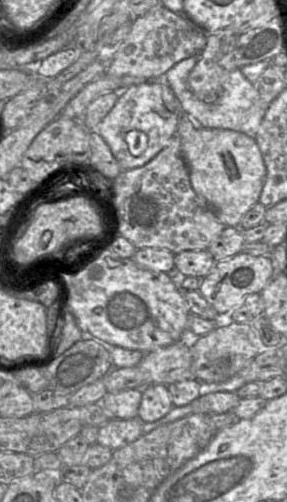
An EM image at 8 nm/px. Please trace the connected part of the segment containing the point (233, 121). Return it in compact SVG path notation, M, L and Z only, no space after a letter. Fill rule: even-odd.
M198 56L184 59L169 69L163 76L164 82L171 88L179 100L182 110L200 127L210 129L228 129L244 133L255 139L268 105L263 104L255 85L248 81L240 69L231 72L226 87L215 102L203 102L193 97L186 86L186 78L198 62Z

